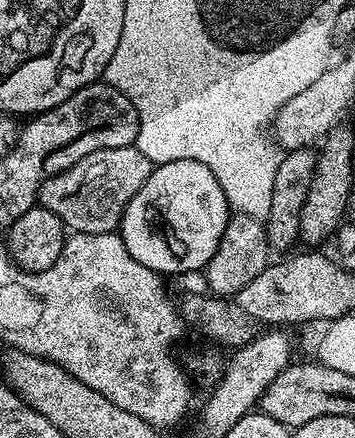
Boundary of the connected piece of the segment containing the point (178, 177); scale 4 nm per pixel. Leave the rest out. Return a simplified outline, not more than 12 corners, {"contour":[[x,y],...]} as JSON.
{"contour":[[199,160],[154,165],[121,217],[162,276],[204,271],[229,223]]}

